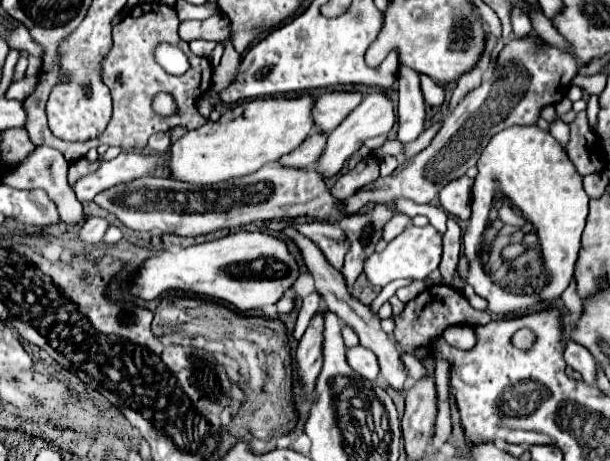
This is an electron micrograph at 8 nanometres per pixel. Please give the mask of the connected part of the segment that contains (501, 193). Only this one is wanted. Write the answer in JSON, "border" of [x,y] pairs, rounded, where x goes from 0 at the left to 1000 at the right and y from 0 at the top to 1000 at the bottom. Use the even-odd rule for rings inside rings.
{"border":[[[880,271],[864,275],[831,275],[805,297],[805,310],[792,323],[789,345],[782,354],[785,380],[775,401],[775,462],[759,505],[759,544],[772,566],[772,588],[766,614],[779,627],[782,640],[798,649],[802,675],[815,683],[834,683],[854,670],[864,670],[884,653],[913,649],[933,618],[946,566],[946,549],[952,540],[952,505],[959,497],[962,475],[962,440],[966,427],[956,414],[952,380],[943,371],[933,341],[923,332],[916,310],[903,297],[903,289],[884,280]],[[815,432],[831,432],[844,445],[857,471],[877,492],[890,557],[890,579],[897,592],[893,618],[884,636],[857,640],[841,636],[834,623],[811,614],[802,592],[792,584],[785,536],[795,497],[802,492],[802,462]]]}

